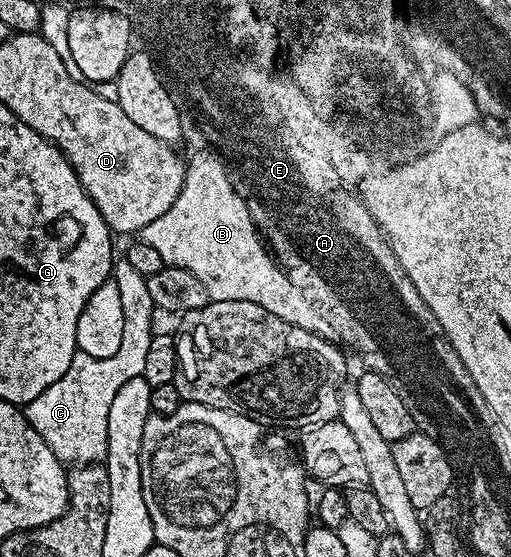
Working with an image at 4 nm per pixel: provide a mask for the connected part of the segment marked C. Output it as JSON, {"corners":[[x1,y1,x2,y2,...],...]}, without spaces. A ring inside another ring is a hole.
{"corners":[[124,255,115,258,111,276,119,288,124,316,123,338,116,355,95,359,92,355,77,351,64,375,24,407,28,423,36,427,36,433,66,465,99,464,105,460,111,402,125,383,142,375,154,334,152,321,156,310,152,295,148,292,146,277,133,269,132,263]]}

